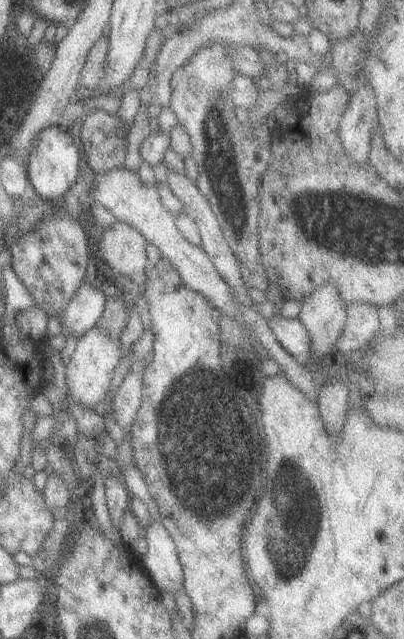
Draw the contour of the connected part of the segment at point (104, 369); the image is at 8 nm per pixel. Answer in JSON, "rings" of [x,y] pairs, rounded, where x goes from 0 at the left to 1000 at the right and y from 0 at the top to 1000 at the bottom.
{"rings":[[[230,512],[191,529],[188,541],[161,571],[158,603],[163,620],[203,640],[233,640],[257,624],[272,604],[277,581],[300,559],[295,527],[270,527],[250,515]]]}

